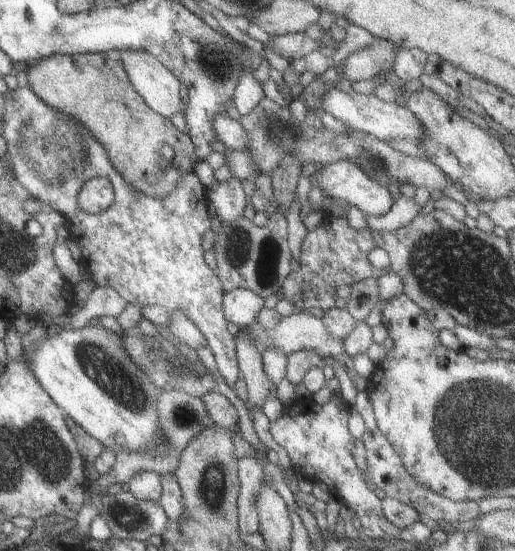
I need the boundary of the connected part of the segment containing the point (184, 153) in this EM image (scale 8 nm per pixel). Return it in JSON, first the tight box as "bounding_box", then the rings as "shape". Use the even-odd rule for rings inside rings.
{"bounding_box":[26,53,199,198],"shape":[[[106,53],[52,54],[30,63],[26,77],[29,90],[45,106],[85,126],[105,150],[109,164],[133,190],[163,198],[173,190],[181,174],[194,172],[199,160],[187,132],[179,131],[169,118],[149,110],[130,84],[119,59],[113,60]]]}

